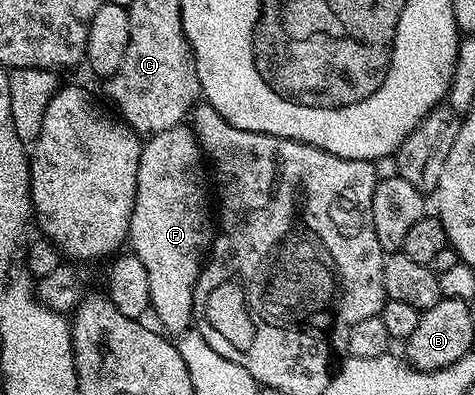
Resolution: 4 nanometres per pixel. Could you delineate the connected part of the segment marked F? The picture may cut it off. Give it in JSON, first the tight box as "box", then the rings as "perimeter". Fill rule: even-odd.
{"box":[128,125,214,336],"perimeter":[[[191,125],[166,128],[166,132],[151,135],[140,147],[136,199],[128,229],[130,250],[146,267],[151,313],[156,313],[169,335],[176,334],[172,336],[183,335],[193,325],[194,288],[214,237],[204,170],[206,174],[204,152]]]}

